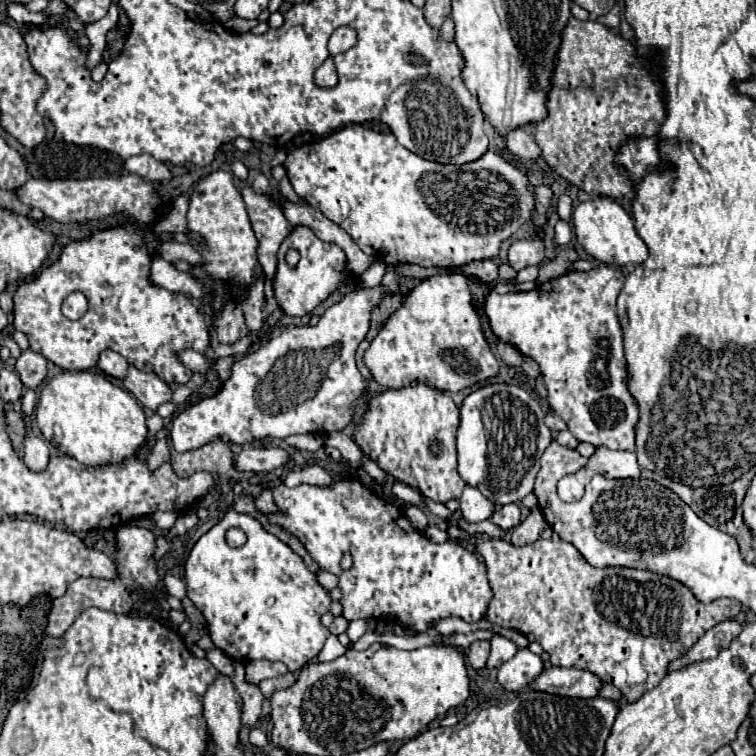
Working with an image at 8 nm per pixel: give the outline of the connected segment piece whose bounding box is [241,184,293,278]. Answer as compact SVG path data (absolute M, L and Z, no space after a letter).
M249 184L241 188L253 232L259 240L259 262L267 278L273 278L277 272L277 250L281 242L291 234L293 226L285 218L281 206L273 202L267 194L257 194Z

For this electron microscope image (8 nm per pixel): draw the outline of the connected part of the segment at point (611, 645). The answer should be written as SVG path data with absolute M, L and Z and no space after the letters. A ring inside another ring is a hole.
M553 536L551 540L537 540L527 546L513 546L511 542L499 538L487 542L477 540L477 550L487 564L489 584L495 592L493 604L489 606L485 620L503 628L519 630L529 640L539 642L549 654L553 666L581 668L593 672L601 678L601 682L619 688L627 702L637 702L647 690L655 688L665 678L667 664L687 652L707 630L711 630L719 622L725 622L727 618L735 618L741 612L741 604L729 598L719 598L711 604L703 604L693 596L687 586L669 576L659 576L655 572L633 568L593 568L571 542L565 542L557 536ZM629 638L643 640L643 654L649 664L649 678L643 684L635 686L629 686L625 682L625 670L621 666L621 662L629 654Z

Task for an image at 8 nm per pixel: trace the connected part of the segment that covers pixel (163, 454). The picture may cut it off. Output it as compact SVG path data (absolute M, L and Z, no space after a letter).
M157 438L155 446L153 446L153 452L151 452L151 456L149 456L149 468L157 468L157 466L161 466L165 460L169 460L167 442L165 442L165 438Z

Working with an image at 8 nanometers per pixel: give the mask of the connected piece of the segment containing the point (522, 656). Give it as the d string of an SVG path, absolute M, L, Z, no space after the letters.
M521 648L511 660L501 664L497 680L505 690L521 690L525 688L539 672L543 670L543 660L529 652L529 648Z

